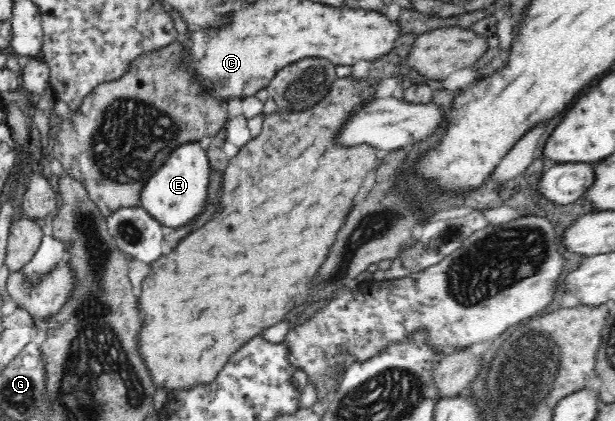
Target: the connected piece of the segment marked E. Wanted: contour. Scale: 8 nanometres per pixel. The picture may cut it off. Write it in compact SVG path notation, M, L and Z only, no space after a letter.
M187 142L171 152L163 166L148 179L141 190L139 206L143 207L167 231L185 226L201 210L207 198L207 188L212 182L209 157L198 143Z

